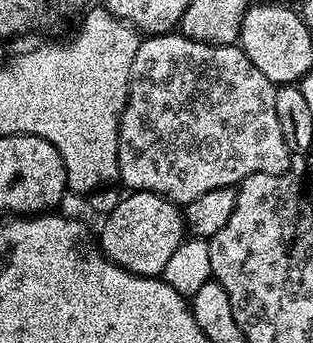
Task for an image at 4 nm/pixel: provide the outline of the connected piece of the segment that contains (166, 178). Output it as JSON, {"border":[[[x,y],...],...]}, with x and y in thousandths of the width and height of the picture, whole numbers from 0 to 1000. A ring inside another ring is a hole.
{"border":[[[572,90],[463,105],[447,122],[438,157],[428,160],[425,192],[415,195],[409,294],[383,335],[380,525],[399,528],[412,539],[406,545],[412,554],[502,563],[585,603],[633,580],[633,569],[658,569],[658,557],[684,557],[684,545],[764,542],[770,528],[815,504],[888,510],[923,501],[927,437],[914,429],[914,405],[901,405],[901,367],[888,362],[888,321],[875,312],[882,265],[885,251],[872,248],[863,230],[850,230],[850,219],[837,219],[837,207],[824,207],[824,195],[799,184],[776,143],[754,131],[661,131],[591,108]]]}

